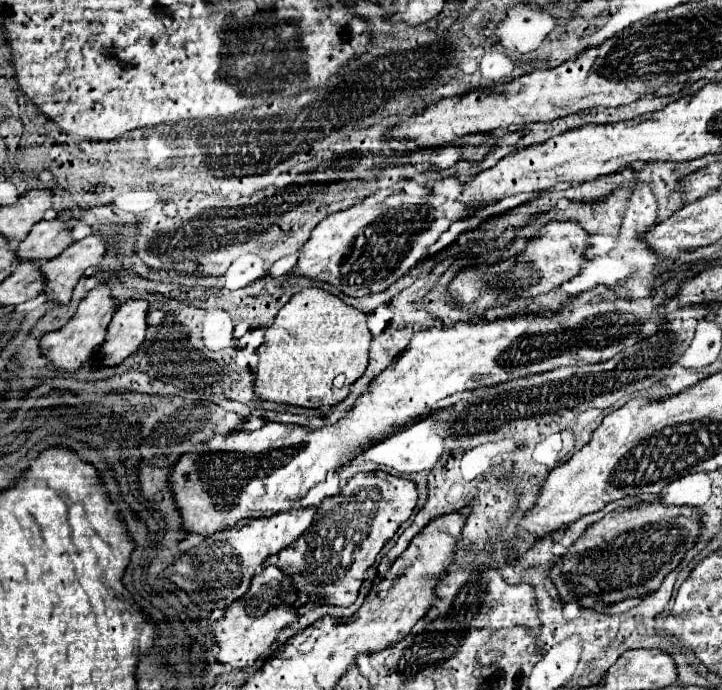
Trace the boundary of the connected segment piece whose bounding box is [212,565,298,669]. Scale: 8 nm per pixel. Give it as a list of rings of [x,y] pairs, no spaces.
[[[266,567],[266,571],[262,571],[260,575],[254,575],[250,581],[250,591],[246,591],[246,595],[242,595],[238,601],[234,601],[222,619],[218,619],[212,625],[212,633],[216,635],[218,641],[218,661],[220,663],[228,663],[234,669],[244,669],[244,667],[252,667],[256,663],[256,659],[268,651],[268,647],[274,643],[274,639],[278,637],[278,633],[296,621],[298,617],[298,609],[296,609],[296,585],[294,581],[290,581],[290,575],[286,575],[282,569],[278,567]]]

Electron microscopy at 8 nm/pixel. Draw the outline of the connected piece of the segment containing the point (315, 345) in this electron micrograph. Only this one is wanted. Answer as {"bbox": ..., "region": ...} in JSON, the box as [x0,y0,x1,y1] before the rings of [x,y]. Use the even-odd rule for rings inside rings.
{"bbox":[256,287,372,407],"region":[[[310,287],[290,297],[290,301],[278,311],[274,323],[266,329],[264,341],[258,347],[260,363],[256,367],[256,395],[264,401],[276,401],[276,403],[290,403],[300,407],[322,407],[322,405],[336,405],[346,399],[348,387],[366,371],[368,365],[368,347],[372,343],[372,333],[366,325],[366,315],[346,305],[336,295]],[[338,375],[344,375],[344,383],[338,387],[334,385],[334,379]]]}

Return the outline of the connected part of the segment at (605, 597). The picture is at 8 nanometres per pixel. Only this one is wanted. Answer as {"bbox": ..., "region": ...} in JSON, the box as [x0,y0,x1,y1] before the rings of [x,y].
{"bbox":[556,503,700,607],"region":[[[662,503],[618,507],[608,515],[604,515],[594,525],[590,525],[584,531],[584,535],[570,547],[570,553],[564,555],[564,573],[562,579],[556,583],[558,595],[562,601],[576,601],[580,607],[590,607],[596,601],[616,603],[626,597],[656,591],[664,575],[668,575],[668,571],[676,569],[682,563],[684,553],[696,543],[698,533],[700,533],[700,511],[696,507],[674,507]]]}

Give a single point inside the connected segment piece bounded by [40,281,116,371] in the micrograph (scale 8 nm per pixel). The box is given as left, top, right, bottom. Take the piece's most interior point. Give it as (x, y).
(69, 347)

